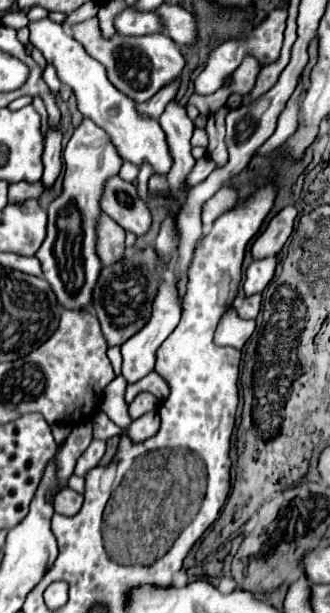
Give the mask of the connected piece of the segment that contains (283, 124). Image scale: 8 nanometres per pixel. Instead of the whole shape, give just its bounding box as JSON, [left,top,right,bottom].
[256,78,306,156]

